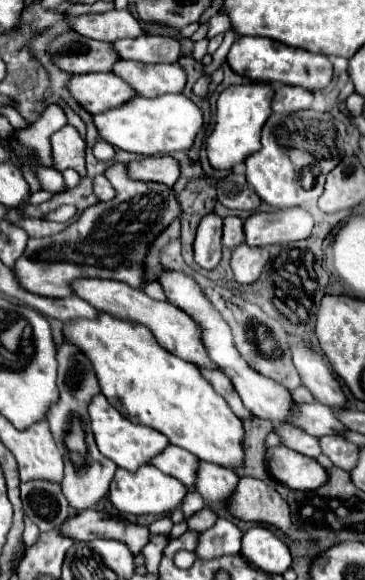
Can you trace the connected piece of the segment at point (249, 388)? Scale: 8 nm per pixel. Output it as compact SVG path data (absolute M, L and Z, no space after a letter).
M167 270L161 274L159 282L161 282L161 286L163 286L165 294L167 294L167 300L177 304L187 314L191 314L191 318L203 328L203 342L205 342L205 346L209 350L211 360L217 362L223 368L223 372L231 378L235 390L239 392L239 396L241 396L241 400L245 404L245 408L249 408L257 418L291 424L291 408L295 410L295 406L297 406L291 392L285 386L279 386L277 382L271 382L271 378L251 370L251 366L239 356L239 352L233 346L233 336L231 336L229 326L223 322L223 318L213 308L213 304L205 298L205 294L197 286L197 282L191 276L185 276L181 272L167 272Z

